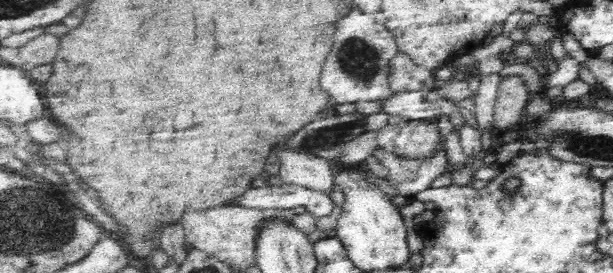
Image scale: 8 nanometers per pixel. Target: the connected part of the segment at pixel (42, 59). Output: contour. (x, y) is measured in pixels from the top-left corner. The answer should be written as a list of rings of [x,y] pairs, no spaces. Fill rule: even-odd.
[[[44,32],[19,48],[20,67],[33,68],[52,64],[59,50],[61,38]]]

